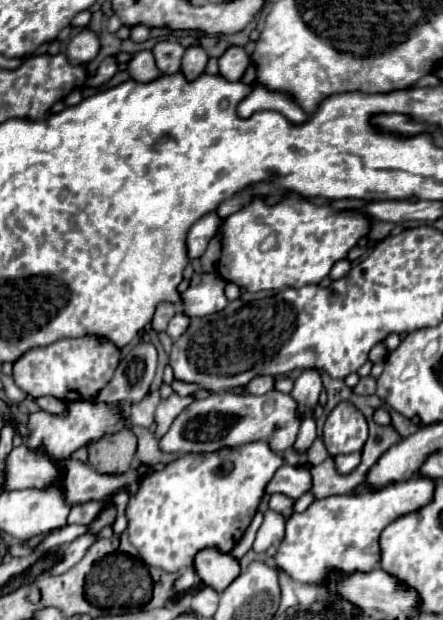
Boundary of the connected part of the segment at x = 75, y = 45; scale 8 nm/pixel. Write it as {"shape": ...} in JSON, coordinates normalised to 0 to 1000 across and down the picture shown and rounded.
{"shape":[[[187,48],[174,58],[165,58],[151,74],[151,94],[165,103],[196,103],[219,90],[219,84],[223,84],[223,61],[205,48]]]}

